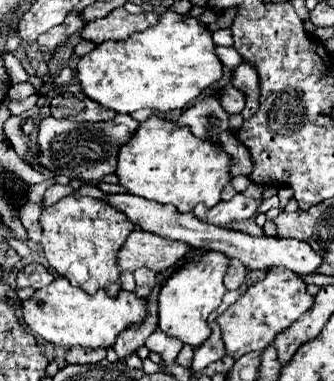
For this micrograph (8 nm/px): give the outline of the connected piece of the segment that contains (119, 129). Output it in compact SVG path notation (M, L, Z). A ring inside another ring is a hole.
M118 114L108 122L74 122L56 120L52 116L40 122L38 144L40 144L40 164L54 174L64 174L68 178L80 180L102 180L112 174L118 164L118 150L134 134L134 118L128 114Z

